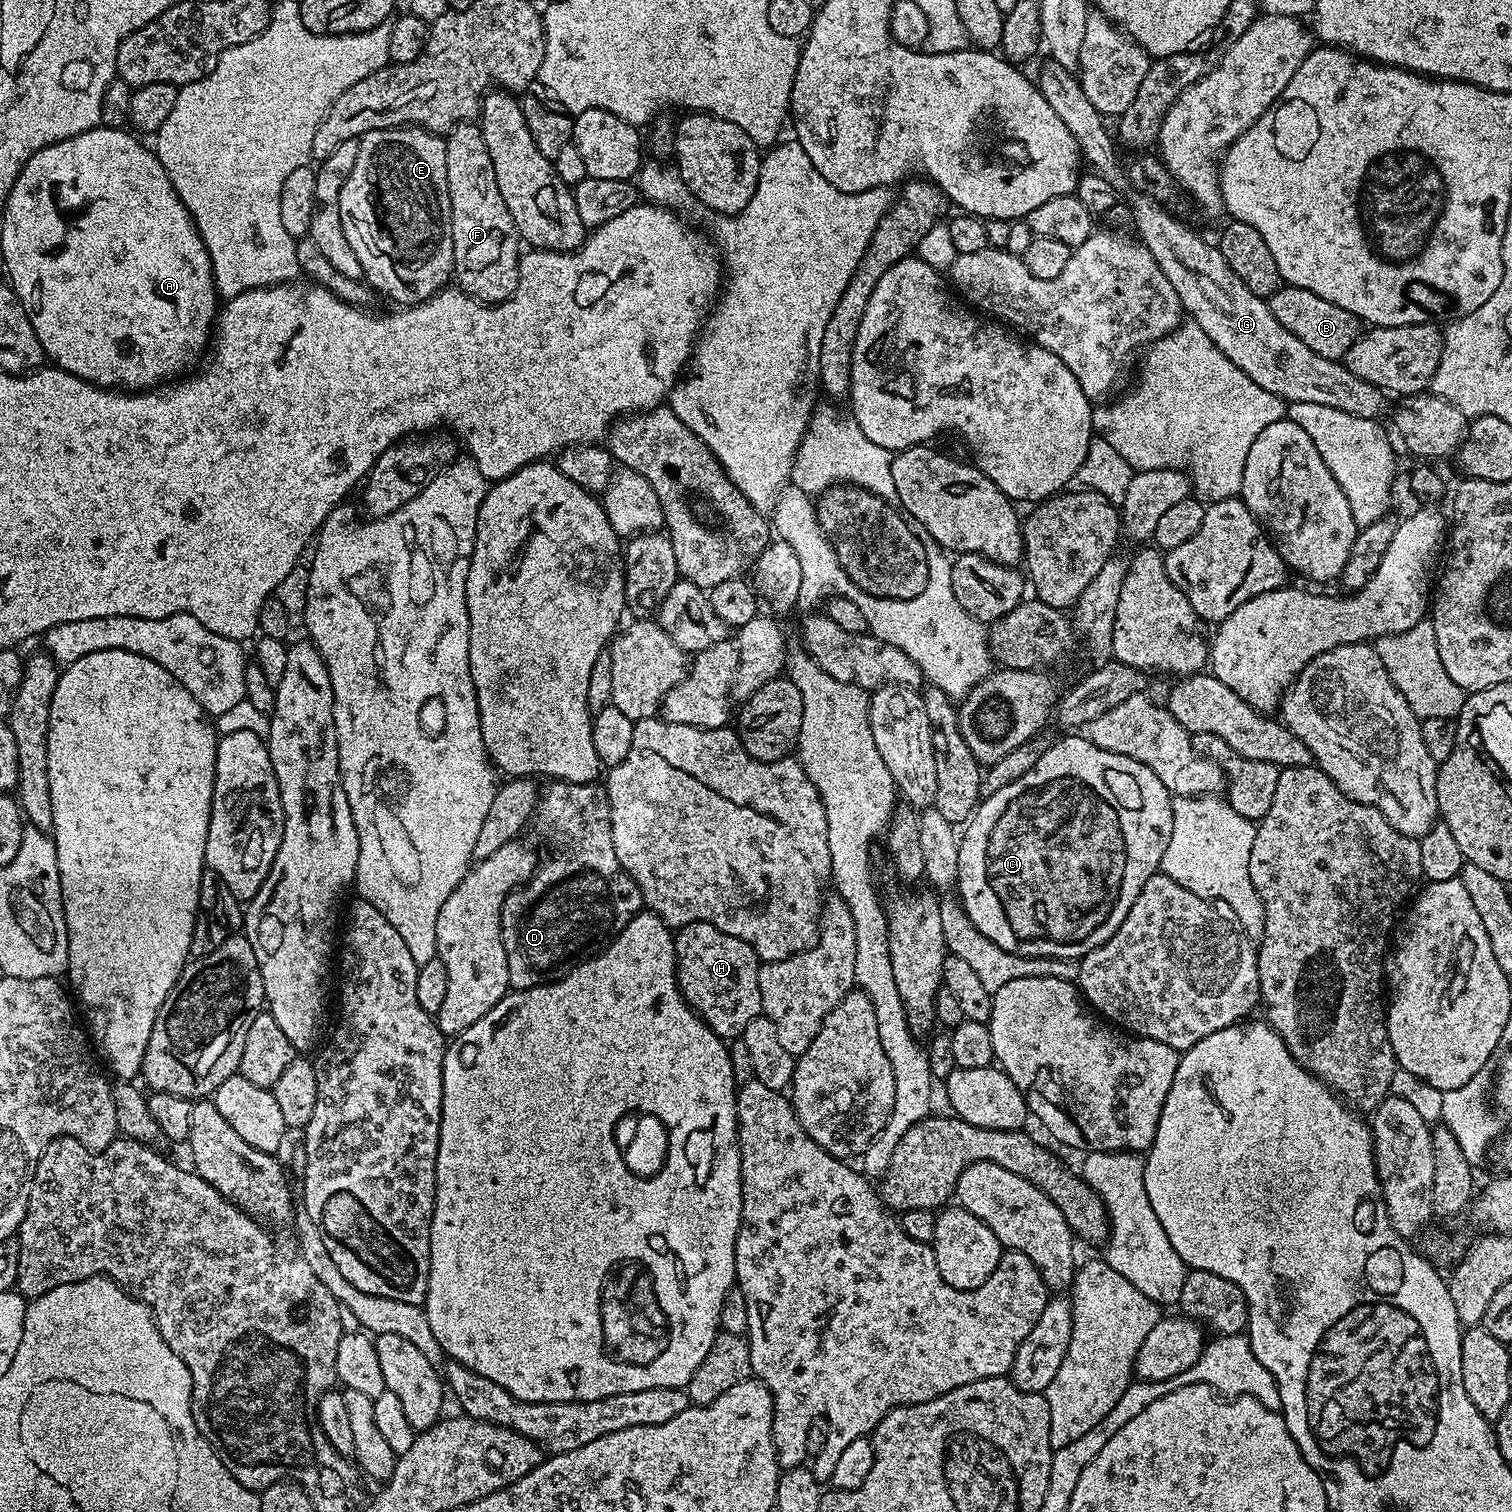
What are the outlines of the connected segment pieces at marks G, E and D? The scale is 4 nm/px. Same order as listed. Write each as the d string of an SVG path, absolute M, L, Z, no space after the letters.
M1049 59L1047 63L1041 66L1038 79L1042 98L1050 102L1054 114L1066 122L1066 130L1074 134L1083 163L1097 176L1106 178L1114 192L1127 204L1131 223L1136 226L1140 242L1147 246L1148 253L1158 262L1167 281L1178 294L1181 309L1189 319L1202 327L1214 346L1222 350L1222 354L1258 386L1287 403L1317 402L1345 410L1351 416L1379 419L1384 412L1384 389L1358 378L1343 361L1315 354L1310 346L1300 338L1295 338L1290 330L1278 322L1267 301L1254 295L1235 274L1215 243L1210 244L1200 238L1192 229L1176 220L1164 209L1167 207L1153 199L1147 191L1138 186L1136 188L1120 165L1116 154L1118 144L1113 133L1111 136L1104 125L1107 124L1105 117L1094 110L1094 106L1090 106L1090 98L1086 98L1079 79L1058 61Z
M379 128L360 137L358 158L340 195L342 230L362 262L364 280L377 293L397 300L397 305L411 306L428 300L453 279L454 242L450 194L446 186L445 137L424 128Z
M565 780L549 783L536 805L534 826L552 843L552 857L541 859L532 879L504 899L500 911L500 937L506 950L508 986L526 990L539 984L559 980L581 958L595 954L612 940L644 908L638 886L622 870L618 854L614 854L608 793L599 783L567 784Z

